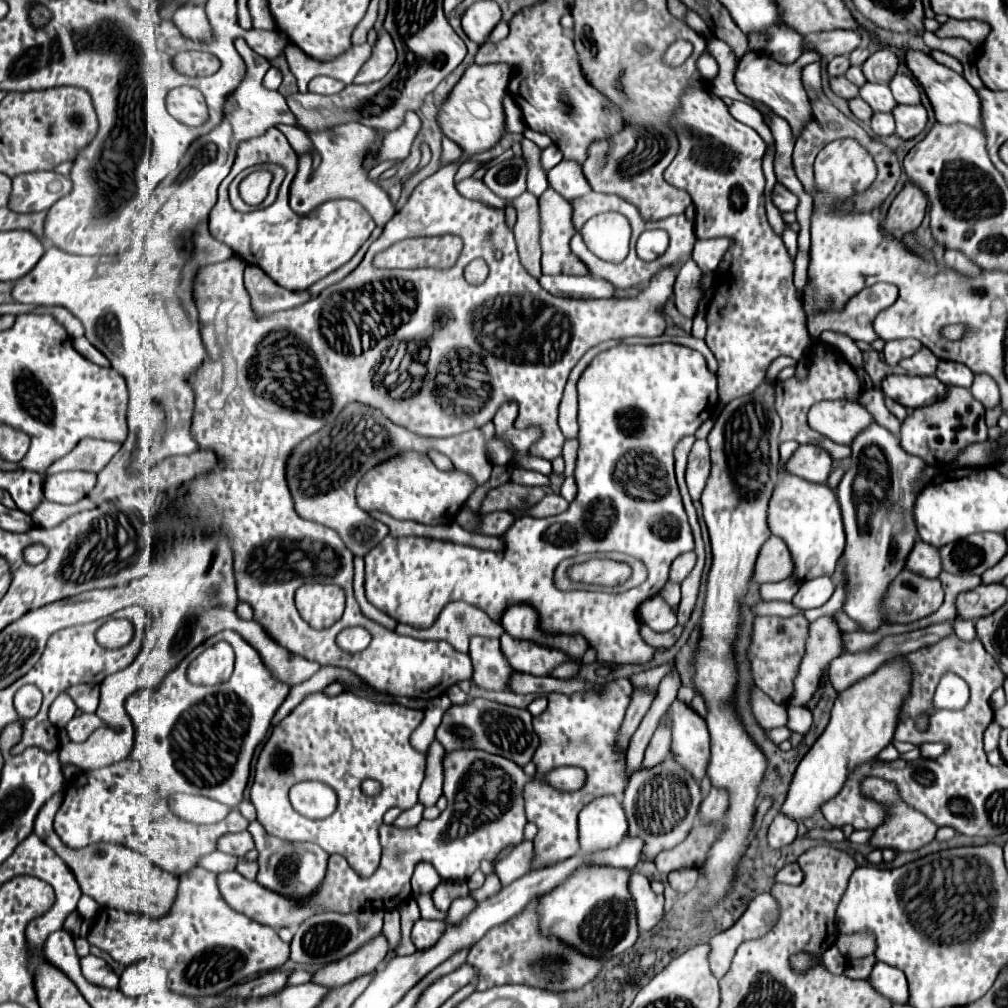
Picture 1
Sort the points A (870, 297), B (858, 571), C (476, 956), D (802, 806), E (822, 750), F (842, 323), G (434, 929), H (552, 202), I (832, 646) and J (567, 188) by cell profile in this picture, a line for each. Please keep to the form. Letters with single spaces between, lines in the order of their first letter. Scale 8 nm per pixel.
A F
B
C
D E
G
H
I
J

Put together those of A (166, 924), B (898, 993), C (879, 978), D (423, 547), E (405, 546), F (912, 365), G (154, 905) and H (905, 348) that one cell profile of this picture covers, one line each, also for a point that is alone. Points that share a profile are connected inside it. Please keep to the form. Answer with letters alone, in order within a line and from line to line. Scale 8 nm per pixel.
A
B C
D E
F
G
H

